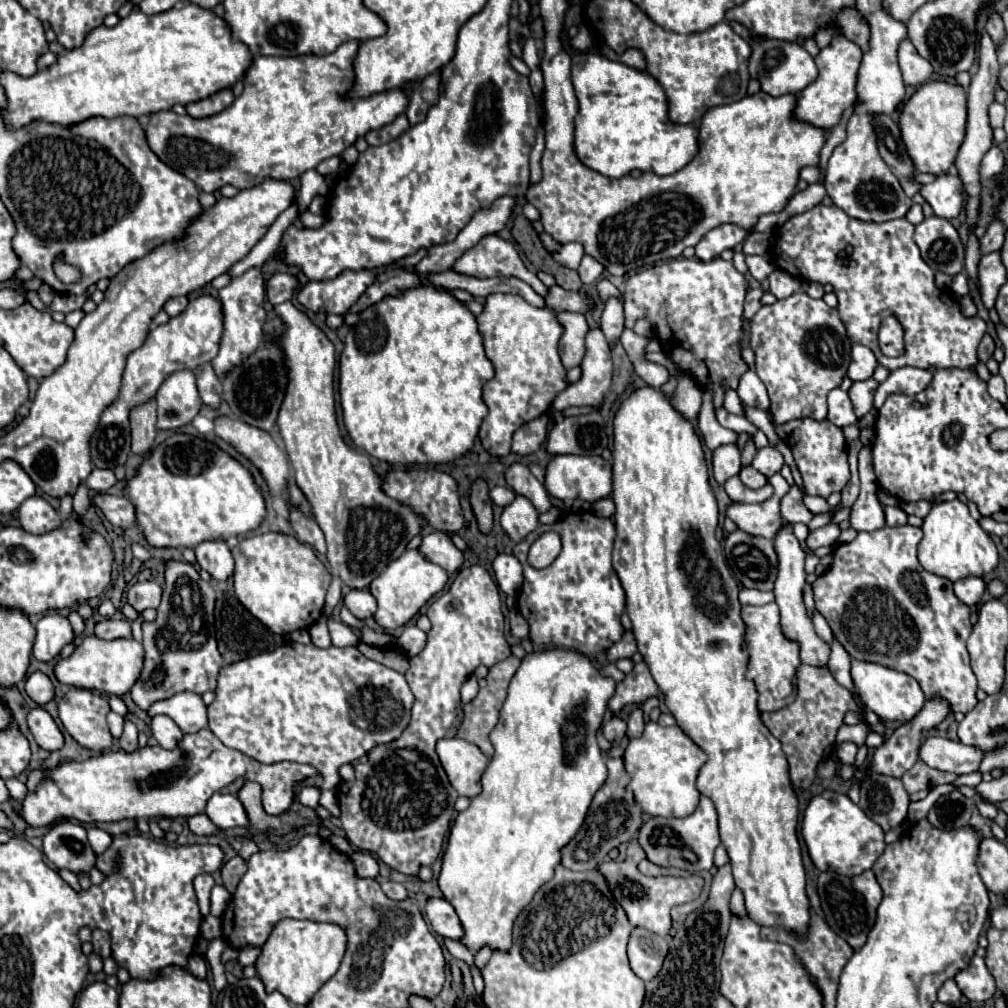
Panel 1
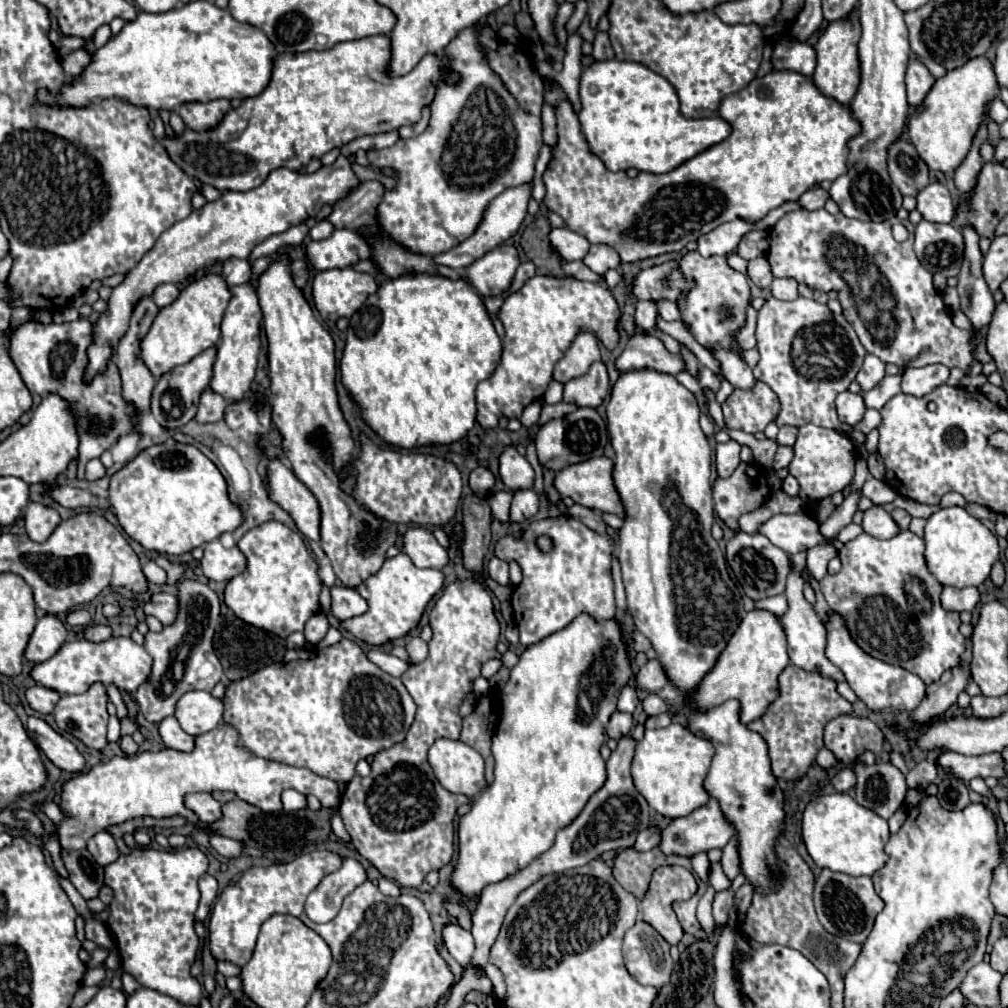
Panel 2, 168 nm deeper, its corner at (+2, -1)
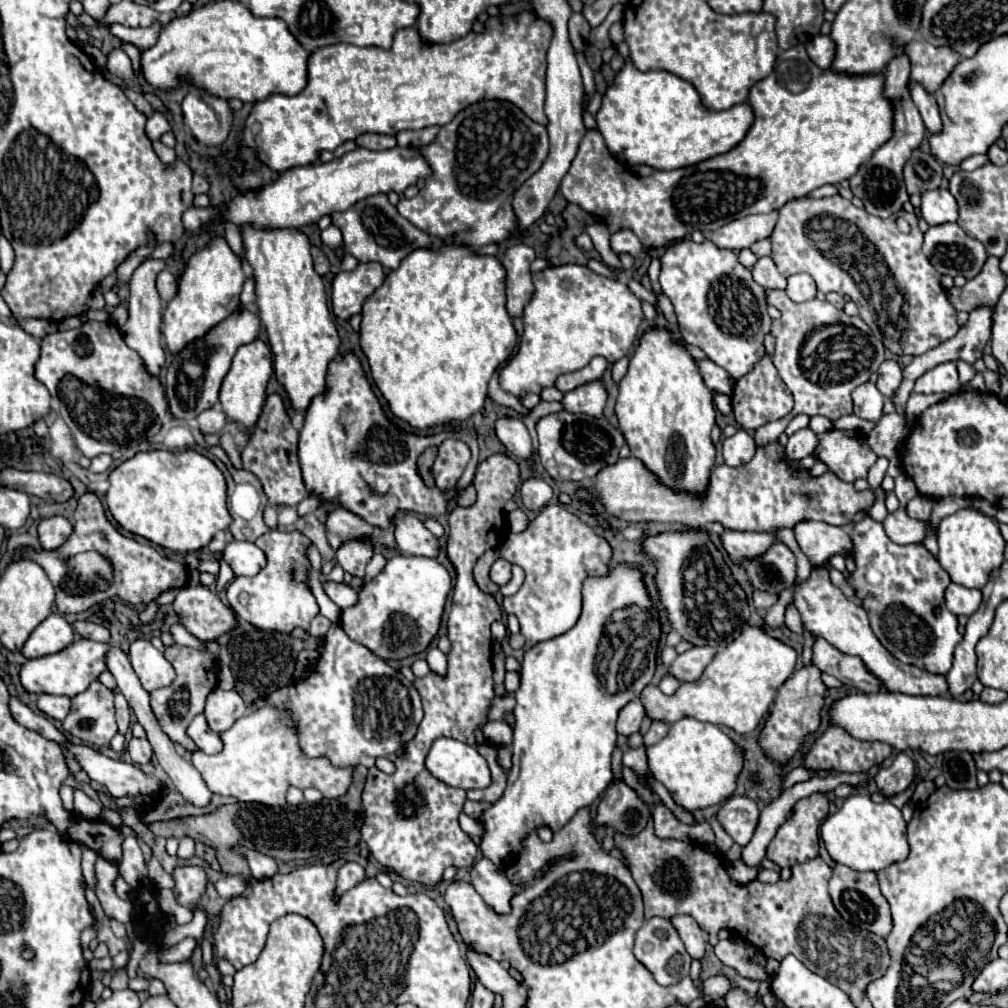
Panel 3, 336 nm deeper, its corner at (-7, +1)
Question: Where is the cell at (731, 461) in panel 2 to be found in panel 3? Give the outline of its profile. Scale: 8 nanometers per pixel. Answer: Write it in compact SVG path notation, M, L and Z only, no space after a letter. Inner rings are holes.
M739 428L731 438L723 440L723 458L729 466L747 464L755 456L755 450L757 446L753 436L743 428Z

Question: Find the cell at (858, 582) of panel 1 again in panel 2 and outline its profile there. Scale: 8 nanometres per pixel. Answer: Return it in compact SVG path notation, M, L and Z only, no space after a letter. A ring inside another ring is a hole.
M900 530L894 538L880 540L862 532L858 538L846 542L838 556L842 560L842 570L834 576L828 574L822 578L820 592L832 612L844 618L852 640L866 654L920 676L926 686L938 682L946 670L962 666L962 652L966 650L966 638L960 634L962 620L958 612L942 608L942 584L926 568L924 540L920 536L914 536L910 530Z

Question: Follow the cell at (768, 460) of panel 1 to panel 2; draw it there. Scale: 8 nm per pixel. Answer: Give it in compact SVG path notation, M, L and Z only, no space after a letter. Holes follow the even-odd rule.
M778 446L778 452L776 452L776 456L774 456L774 464L772 464L772 468L774 468L774 470L782 470L782 468L786 468L786 466L790 464L792 456L794 456L792 448L788 448L788 446Z

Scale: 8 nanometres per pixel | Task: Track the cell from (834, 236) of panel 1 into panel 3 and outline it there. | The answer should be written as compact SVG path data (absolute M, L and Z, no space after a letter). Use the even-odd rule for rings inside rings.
M843 196L831 198L793 198L779 210L779 220L775 230L771 232L769 240L773 244L771 258L777 270L787 278L799 272L807 272L815 278L817 288L827 292L837 292L841 296L851 296L851 300L859 308L859 316L869 324L873 334L897 356L911 354L919 356L941 342L953 338L959 330L957 326L957 312L951 306L947 292L941 286L941 274L931 266L927 256L921 252L923 246L923 232L917 226L915 214L909 214L911 232L903 234L895 226L895 218L879 218L867 214L867 210L857 208L851 200Z

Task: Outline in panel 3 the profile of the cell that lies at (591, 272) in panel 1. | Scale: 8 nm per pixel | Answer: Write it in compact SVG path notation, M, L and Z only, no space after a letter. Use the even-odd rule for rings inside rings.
M619 230L619 232L615 232L615 234L611 236L611 248L613 248L617 254L629 252L629 254L633 254L633 256L637 256L637 254L643 250L643 246L641 246L641 242L639 242L639 238L635 236L633 230Z

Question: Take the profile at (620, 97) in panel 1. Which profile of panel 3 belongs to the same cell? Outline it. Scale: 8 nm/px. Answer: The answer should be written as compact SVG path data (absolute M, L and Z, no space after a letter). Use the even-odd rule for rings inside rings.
M625 48L623 58L625 66L615 76L613 86L607 88L601 110L595 116L599 132L621 164L647 164L657 170L685 168L725 154L745 138L755 118L747 102L721 112L709 110L691 82L665 70L639 72L631 66Z

